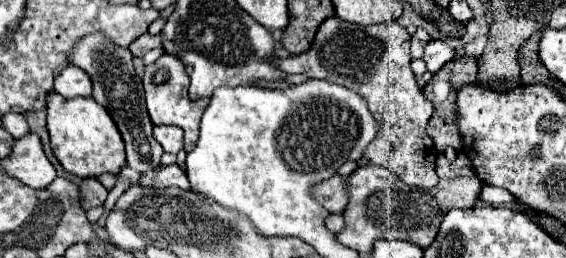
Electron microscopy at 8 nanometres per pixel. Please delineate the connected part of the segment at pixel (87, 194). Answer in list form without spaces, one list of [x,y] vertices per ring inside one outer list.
[[[82,180],[80,182],[80,190],[82,190],[82,202],[84,202],[84,208],[94,208],[94,206],[102,206],[106,196],[108,196],[108,190],[96,180]]]

